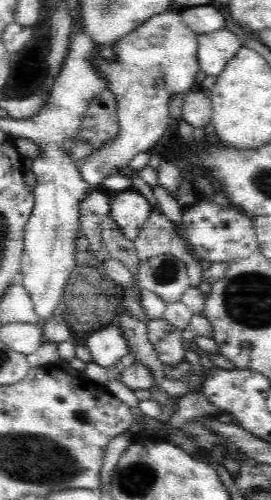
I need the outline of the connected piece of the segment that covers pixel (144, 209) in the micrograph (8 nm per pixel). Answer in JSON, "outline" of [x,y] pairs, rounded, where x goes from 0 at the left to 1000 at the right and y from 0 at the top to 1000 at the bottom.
{"outline":[[[509,380],[443,382],[406,388],[399,430],[439,450],[461,478],[498,482],[524,452],[557,428],[561,412]]]}

